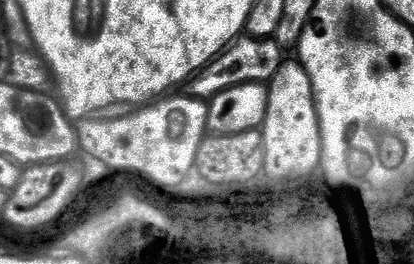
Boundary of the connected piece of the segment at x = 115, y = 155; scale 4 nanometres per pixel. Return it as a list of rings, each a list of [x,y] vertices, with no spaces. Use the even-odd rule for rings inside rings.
[[[167,96],[133,112],[123,113],[126,114],[123,118],[83,121],[77,127],[81,149],[87,155],[96,154],[98,158],[105,158],[111,166],[142,170],[143,173],[158,176],[161,181],[181,187],[185,178],[195,173],[196,152],[208,134],[207,103],[193,96],[174,97],[178,96]]]

